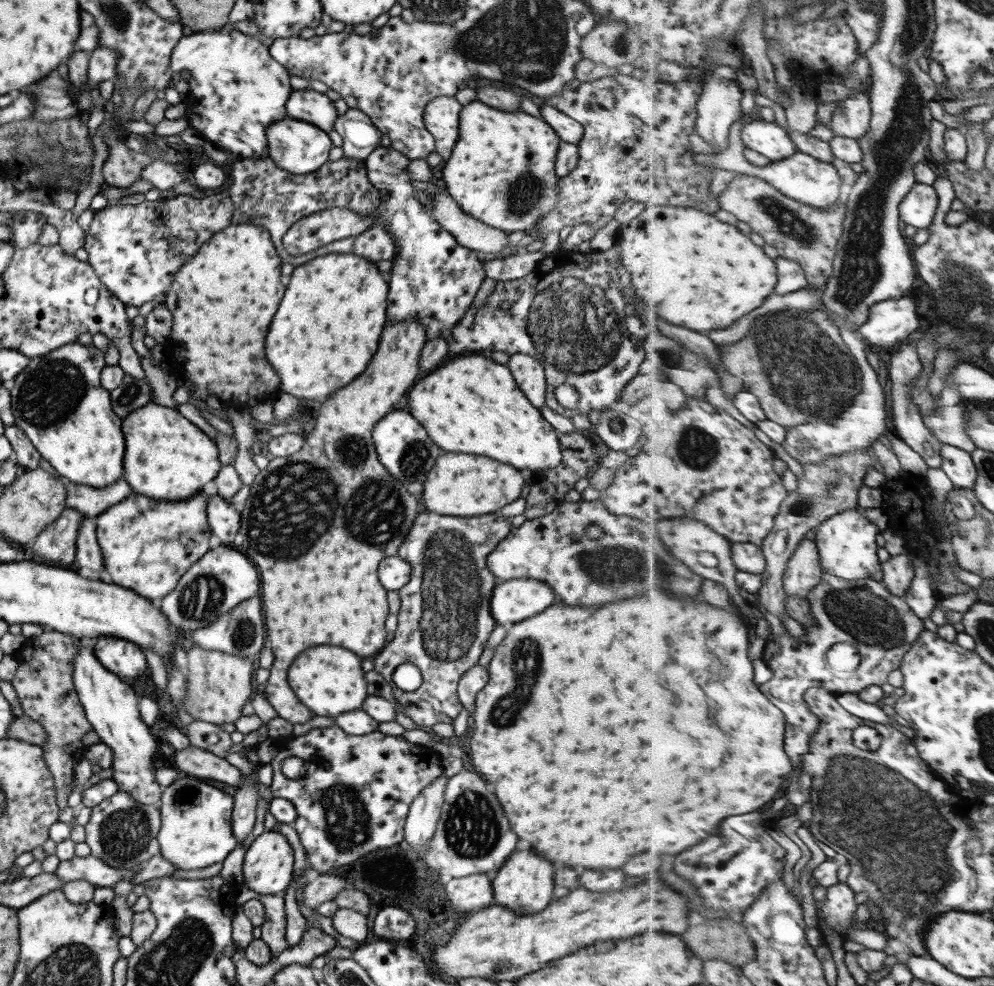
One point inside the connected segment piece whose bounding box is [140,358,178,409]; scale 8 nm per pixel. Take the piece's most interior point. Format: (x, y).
(162, 384)

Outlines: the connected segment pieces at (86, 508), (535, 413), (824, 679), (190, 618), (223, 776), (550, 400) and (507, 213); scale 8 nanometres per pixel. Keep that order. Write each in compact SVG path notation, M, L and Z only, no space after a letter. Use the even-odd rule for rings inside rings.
M65 478L61 481L66 490L66 508L76 510L85 517L95 518L103 510L113 506L116 502L121 502L131 494L131 488L121 478L113 484L99 488L80 485Z
M471 354L465 358L449 360L415 382L406 393L407 412L427 430L431 442L441 450L487 456L517 470L529 470L529 473L553 468L561 460L558 433L539 416L539 410L525 400L525 396L515 386L509 370L489 358Z
M824 573L822 581L810 590L807 600L812 609L815 624L804 627L806 633L801 637L790 636L785 632L778 638L772 638L766 641L766 649L764 652L764 661L773 669L773 678L763 684L763 692L767 694L767 698L771 698L771 702L775 703L786 714L786 740L787 754L794 763L794 773L791 777L789 786L785 788L785 792L781 796L785 796L787 802L792 803L796 808L801 808L802 804L809 801L809 795L799 788L799 780L801 780L801 772L805 770L804 759L805 754L810 751L810 745L814 734L820 729L820 718L815 714L809 703L806 701L806 691L814 686L823 686L825 689L835 694L845 694L845 692L855 693L856 695L868 686L887 684L889 674L893 670L901 668L903 657L910 652L914 642L922 636L925 630L923 619L919 618L915 611L907 604L906 597L900 597L892 592L883 582L873 579L861 580L845 580L844 578ZM839 643L851 643L857 646L859 654L863 658L861 666L855 672L855 678L847 678L845 682L841 678L835 678L835 674L831 670L827 670L827 662L825 656L831 650L831 646Z
M222 545L209 549L179 578L177 586L156 602L169 624L183 634L213 624L214 620L233 609L241 601L251 598L259 590L259 576L255 566L238 548Z
M191 744L184 749L175 750L173 760L177 770L199 780L217 780L236 787L240 785L243 776L236 767L227 763L225 758Z
M617 245L612 246L606 251L596 251L594 253L576 253L573 250L563 249L560 253L557 251L552 255L545 255L542 261L531 271L528 275L525 275L519 280L504 280L495 281L495 286L493 291L487 296L487 300L481 306L475 306L475 304L470 304L470 309L464 314L463 318L459 320L457 326L453 326L451 330L445 335L445 342L447 344L447 350L451 354L463 354L463 352L483 352L483 350L489 350L489 352L503 352L505 354L527 354L537 359L543 367L545 374L545 381L547 382L547 387L544 394L544 405L548 406L553 412L557 412L560 416L565 416L565 418L570 418L570 416L575 416L575 414L581 414L589 412L589 410L599 410L600 412L605 412L607 406L612 402L617 401L617 398L623 388L627 386L629 380L632 380L633 376L636 376L639 372L642 372L644 368L650 365L650 359L646 356L646 353L641 348L641 340L632 337L629 332L625 329L625 318L629 312L627 302L622 296L620 291L620 284L623 280L623 276L620 270L620 254ZM503 302L509 302L509 312L503 312L499 306ZM561 384L567 384L573 387L579 395L579 404L577 404L575 409L563 408L554 397L554 390L557 386Z
M481 102L462 106L459 138L441 168L444 190L465 213L509 234L531 230L558 202L554 162L560 140L543 120L525 112L501 112Z

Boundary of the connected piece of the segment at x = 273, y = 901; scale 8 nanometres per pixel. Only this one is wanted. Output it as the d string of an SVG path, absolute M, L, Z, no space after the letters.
M258 894L256 899L264 908L265 922L259 926L260 940L269 947L270 961L273 961L273 958L288 947L284 940L286 920L282 894Z

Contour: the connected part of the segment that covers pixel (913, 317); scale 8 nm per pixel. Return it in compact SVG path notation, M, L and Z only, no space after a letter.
M909 294L885 302L878 302L869 311L869 321L858 332L869 343L870 347L880 351L888 348L896 350L907 343L917 332L919 316L915 300Z

